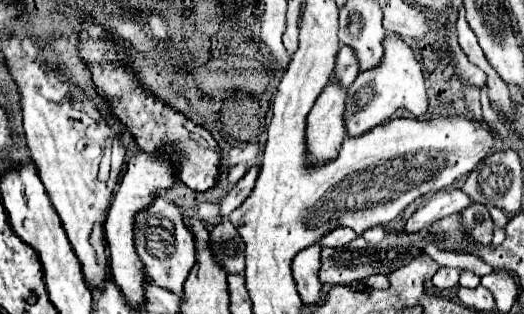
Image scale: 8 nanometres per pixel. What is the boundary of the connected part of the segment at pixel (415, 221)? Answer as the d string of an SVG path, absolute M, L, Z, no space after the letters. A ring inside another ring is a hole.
M461 189L437 191L423 205L419 205L419 209L407 219L405 231L415 233L415 231L421 231L421 229L427 229L435 221L439 221L439 219L443 219L447 215L459 213L469 205L471 205L471 199L467 199L467 195L463 195Z

